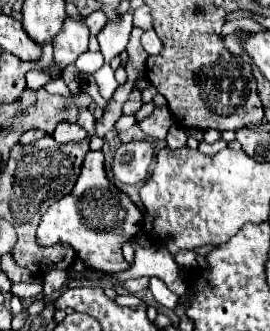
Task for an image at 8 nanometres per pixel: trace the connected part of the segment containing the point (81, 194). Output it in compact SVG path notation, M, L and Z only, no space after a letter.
M88 151L72 193L52 203L42 215L38 227L38 245L48 247L56 243L68 243L88 269L100 273L118 273L130 267L122 255L122 243L130 241L130 237L140 231L140 225L142 211L120 189L116 189L112 181L108 181L104 171L104 153Z

